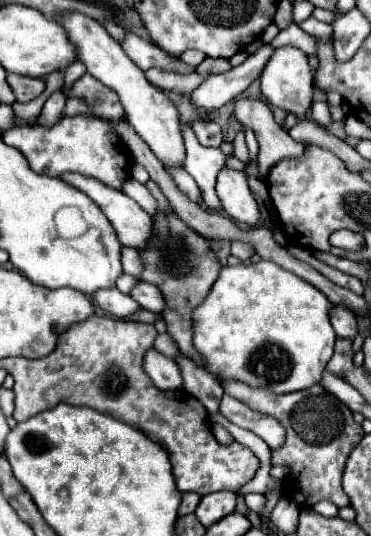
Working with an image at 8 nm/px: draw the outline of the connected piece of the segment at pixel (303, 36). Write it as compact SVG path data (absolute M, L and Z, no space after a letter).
M292 23L292 25L288 25L284 31L280 31L280 33L270 41L270 45L272 45L274 49L290 45L290 47L296 47L296 49L304 51L306 55L316 55L316 39L314 39L312 35L304 33L296 23Z

